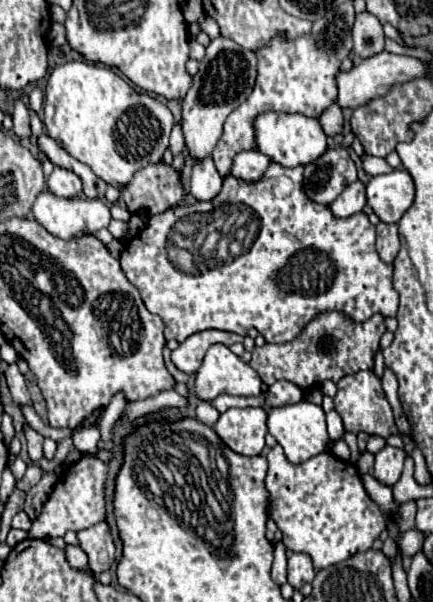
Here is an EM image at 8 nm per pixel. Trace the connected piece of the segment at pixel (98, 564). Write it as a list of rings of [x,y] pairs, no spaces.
[[[100,521],[88,529],[78,531],[76,537],[82,551],[88,555],[88,567],[94,571],[94,575],[108,571],[110,565],[114,563],[116,547],[106,521]]]

